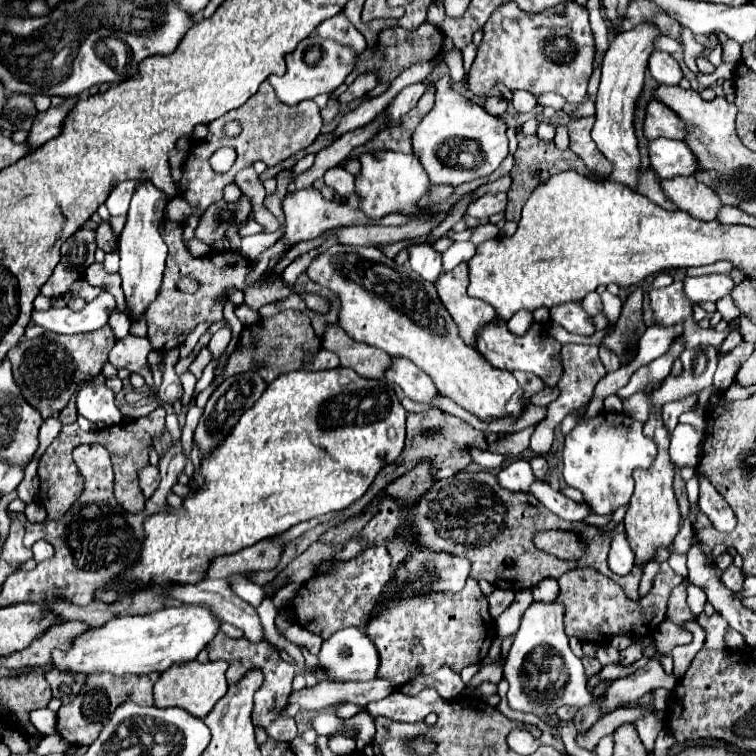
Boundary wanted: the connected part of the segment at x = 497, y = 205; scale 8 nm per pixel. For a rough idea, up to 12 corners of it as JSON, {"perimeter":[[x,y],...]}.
{"perimeter":[[485,194],[467,216],[487,220],[505,212],[507,194]]}

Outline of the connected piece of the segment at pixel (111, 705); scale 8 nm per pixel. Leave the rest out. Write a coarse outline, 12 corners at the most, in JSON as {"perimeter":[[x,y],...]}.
{"perimeter":[[159,672],[89,676],[57,732],[89,746],[125,700],[153,706]]}

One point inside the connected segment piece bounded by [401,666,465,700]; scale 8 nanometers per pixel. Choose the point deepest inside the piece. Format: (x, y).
(449, 685)

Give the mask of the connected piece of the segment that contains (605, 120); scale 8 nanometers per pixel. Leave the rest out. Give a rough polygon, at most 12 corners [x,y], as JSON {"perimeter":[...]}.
{"perimeter":[[653,24],[615,36],[601,66],[591,138],[609,180],[637,190],[633,100]]}

